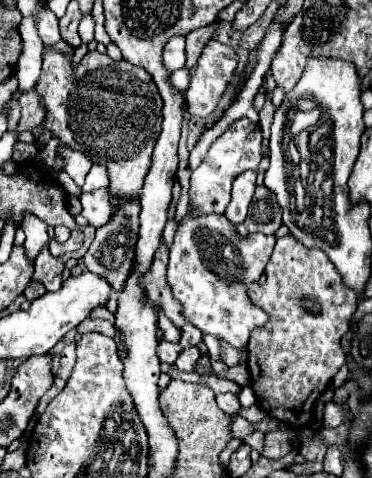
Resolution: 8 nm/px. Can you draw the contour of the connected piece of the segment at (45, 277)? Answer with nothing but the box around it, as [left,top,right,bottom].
[32,226,96,291]

